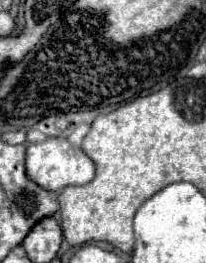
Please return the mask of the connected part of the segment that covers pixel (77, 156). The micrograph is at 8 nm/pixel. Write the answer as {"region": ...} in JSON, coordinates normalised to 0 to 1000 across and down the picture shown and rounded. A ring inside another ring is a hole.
{"region":[[[238,521],[209,544],[131,551],[121,650],[160,696],[180,696],[189,711],[257,726],[257,734],[286,734],[296,719],[316,719],[335,703],[413,703],[461,673],[451,612],[393,574],[393,559],[345,551],[306,521]]]}

